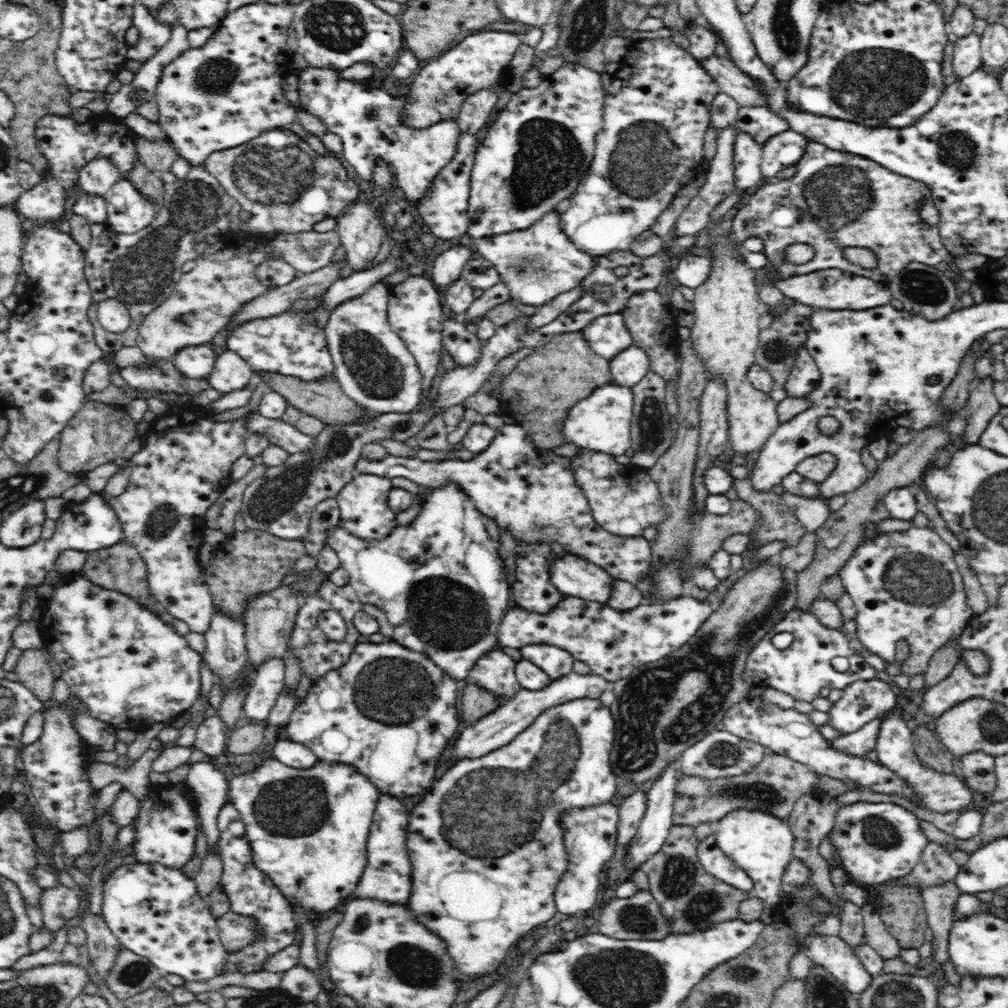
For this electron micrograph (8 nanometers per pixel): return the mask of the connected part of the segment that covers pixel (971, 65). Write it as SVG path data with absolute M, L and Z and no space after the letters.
M974 32L958 38L952 54L952 70L958 80L980 69L982 64L981 38Z

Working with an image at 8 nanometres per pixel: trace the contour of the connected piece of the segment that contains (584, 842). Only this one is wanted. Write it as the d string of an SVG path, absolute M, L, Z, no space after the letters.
M607 802L596 807L582 807L576 811L566 811L559 818L563 822L563 838L566 854L569 855L568 868L560 877L555 888L555 905L562 914L591 912L595 910L600 874L614 856L616 848L616 828L618 828L618 803Z

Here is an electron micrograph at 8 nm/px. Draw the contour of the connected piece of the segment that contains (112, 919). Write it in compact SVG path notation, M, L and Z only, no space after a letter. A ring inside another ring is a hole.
M130 864L128 866L121 866L116 868L108 878L103 882L103 904L101 907L102 916L110 932L118 939L121 948L127 948L129 951L136 953L137 955L143 956L148 959L154 967L160 968L163 972L170 974L178 974L186 980L186 982L198 982L207 981L215 976L222 975L225 972L225 966L227 961L228 950L224 948L222 941L219 937L215 916L209 911L207 907L206 899L203 899L197 891L196 883L192 878L187 877L182 873L180 869L168 868L166 865L160 864Z

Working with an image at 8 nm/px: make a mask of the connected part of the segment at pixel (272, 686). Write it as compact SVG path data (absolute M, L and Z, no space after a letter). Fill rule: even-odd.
M268 658L255 670L243 702L244 717L266 723L278 693L285 688L285 658Z

